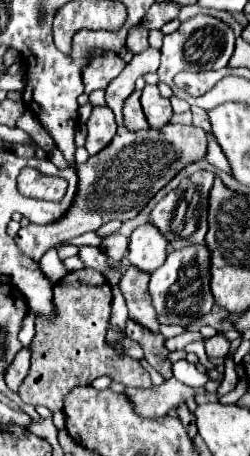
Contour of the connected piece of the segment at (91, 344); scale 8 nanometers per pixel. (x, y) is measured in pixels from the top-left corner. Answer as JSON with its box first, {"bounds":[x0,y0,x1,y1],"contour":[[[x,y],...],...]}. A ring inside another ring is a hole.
{"bounds":[18,270,152,412],"contour":[[[78,270],[68,272],[54,286],[54,320],[36,318],[36,336],[30,344],[30,370],[24,378],[18,394],[26,404],[46,406],[50,412],[62,410],[64,396],[76,388],[92,384],[98,376],[110,374],[114,382],[122,382],[134,388],[152,388],[150,374],[140,366],[138,360],[132,360],[126,354],[114,354],[106,346],[106,330],[110,320],[110,302],[112,290],[106,278],[96,270]]]}

